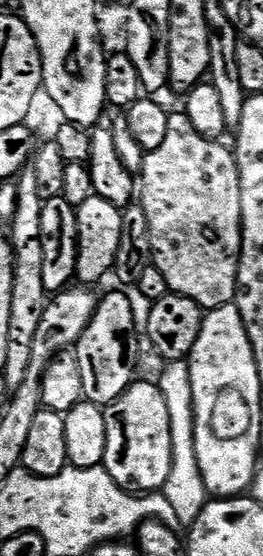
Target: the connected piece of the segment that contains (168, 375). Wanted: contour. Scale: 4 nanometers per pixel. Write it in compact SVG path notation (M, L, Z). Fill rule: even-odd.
M167 363L160 382L162 396L166 396L166 409L170 412L170 440L172 441L172 471L162 493L170 500L175 515L184 528L190 528L198 520L200 508L206 501L203 476L200 474L198 456L195 455L195 420L193 418L191 376L189 363Z

